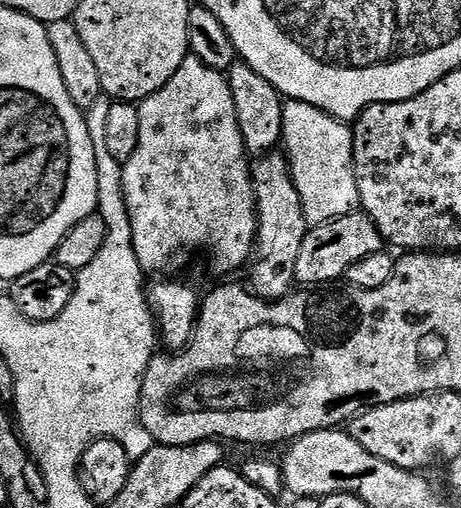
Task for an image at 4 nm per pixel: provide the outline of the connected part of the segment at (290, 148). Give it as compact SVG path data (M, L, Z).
M288 101L285 152L298 193L301 194L308 227L327 224L358 209L359 191L355 164L352 162L353 140L354 129L348 123L336 120L308 103Z

